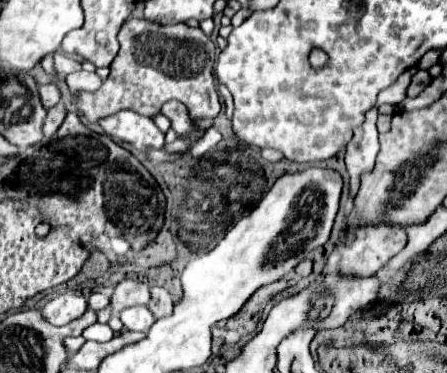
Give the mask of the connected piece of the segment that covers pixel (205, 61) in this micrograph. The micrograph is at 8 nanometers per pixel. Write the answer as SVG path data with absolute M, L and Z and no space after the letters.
M129 19L121 31L119 31L119 53L111 63L111 73L103 81L103 85L89 93L89 91L79 91L75 95L77 109L87 117L87 121L97 123L99 119L113 115L121 109L133 109L141 115L155 115L161 111L161 105L167 103L169 99L177 99L183 105L187 105L189 115L197 121L205 117L217 117L221 111L221 103L213 85L213 65L217 59L217 47L215 43L199 29L199 27L189 27L185 23L181 25L157 25L149 23L143 19Z

